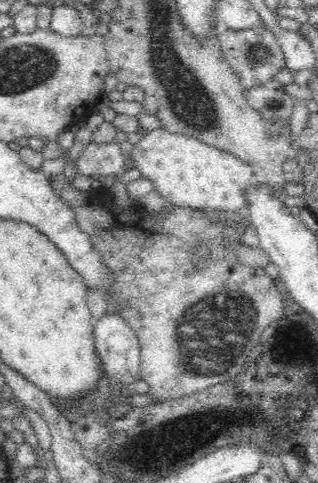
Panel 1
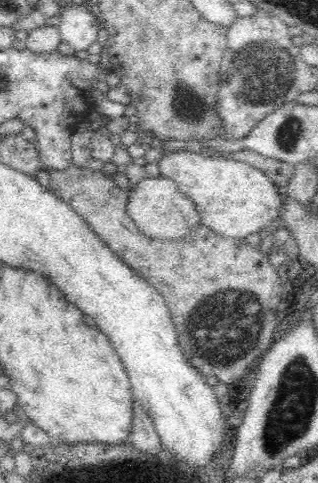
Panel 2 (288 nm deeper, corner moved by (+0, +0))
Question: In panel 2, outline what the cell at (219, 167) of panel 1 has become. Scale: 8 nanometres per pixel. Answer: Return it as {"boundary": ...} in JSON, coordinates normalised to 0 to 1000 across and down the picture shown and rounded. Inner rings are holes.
{"boundary":[[[535,311],[497,331],[503,369],[553,377],[566,402],[597,410],[604,431],[629,464],[654,468],[686,489],[761,493],[811,484],[849,451],[874,451],[868,427],[881,418],[862,377],[811,348],[736,331],[736,327],[667,327],[597,311]]]}

